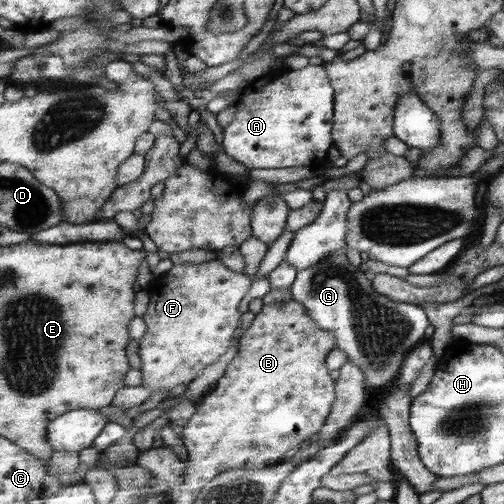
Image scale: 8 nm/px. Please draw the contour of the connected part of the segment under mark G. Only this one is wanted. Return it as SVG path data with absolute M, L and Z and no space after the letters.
M348 246L341 248L329 257L321 259L321 262L309 265L307 269L299 271L291 293L295 300L307 308L312 320L315 320L319 327L333 333L337 347L347 354L348 360L355 361L355 364L359 365L361 371L365 373L368 390L380 390L383 395L387 388L395 382L395 379L400 377L407 356L423 341L430 321L422 306L396 302L397 300L391 300L391 298L383 296L381 292L377 292L371 277L362 272L359 265L353 266L349 262L348 250Z

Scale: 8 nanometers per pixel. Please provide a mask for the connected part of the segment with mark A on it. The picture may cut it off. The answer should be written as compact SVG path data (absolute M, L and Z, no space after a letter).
M307 65L302 69L296 71L287 71L282 70L276 72L275 74L267 74L267 79L269 82L266 83L266 86L258 86L254 88L254 82L245 86L241 93L239 94L237 101L233 104L236 110L233 120L223 129L223 138L222 146L228 156L232 159L240 162L248 169L274 169L274 168L291 168L291 167L304 167L310 170L315 169L318 165L327 159L327 154L331 150L331 146L335 145L333 131L334 131L334 114L335 114L335 89L332 84L331 77L327 73L325 65Z

